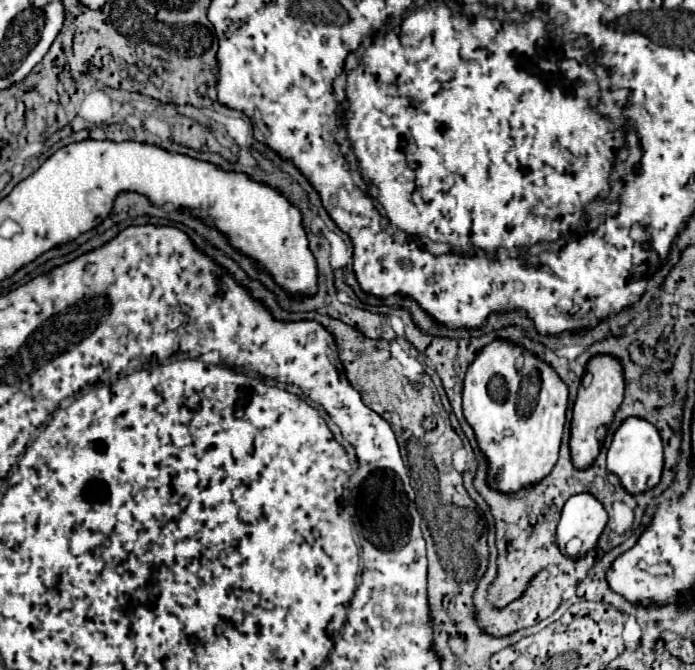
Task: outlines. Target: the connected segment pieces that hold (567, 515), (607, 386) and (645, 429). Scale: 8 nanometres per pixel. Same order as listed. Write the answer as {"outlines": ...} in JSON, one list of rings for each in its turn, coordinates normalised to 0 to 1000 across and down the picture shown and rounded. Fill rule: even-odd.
{"outlines":[[[[829,737],[823,740],[812,758],[803,782],[803,815],[812,824],[814,812],[823,803],[837,806],[837,830],[858,818],[869,788],[875,779],[875,767],[869,755],[852,737]]],[[[855,531],[846,540],[843,564],[832,579],[832,594],[826,603],[826,624],[823,624],[823,642],[820,642],[820,675],[823,675],[823,693],[829,699],[849,699],[852,687],[863,678],[863,639],[875,642],[881,633],[881,621],[886,618],[889,606],[895,603],[898,591],[898,558],[895,546],[881,531]]],[[[924,624],[898,627],[895,636],[886,642],[881,666],[875,672],[875,701],[892,713],[904,737],[921,737],[938,731],[950,719],[953,699],[955,699],[955,672],[947,642]]]]}

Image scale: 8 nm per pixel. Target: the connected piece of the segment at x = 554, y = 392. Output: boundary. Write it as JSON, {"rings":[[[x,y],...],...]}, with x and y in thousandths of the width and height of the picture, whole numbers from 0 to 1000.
{"rings":[[[714,507],[711,513],[694,519],[685,537],[676,543],[668,567],[665,606],[668,624],[679,636],[685,660],[702,687],[702,722],[711,731],[725,737],[742,737],[748,728],[763,728],[765,722],[783,716],[788,704],[794,704],[803,687],[809,657],[817,579],[786,540],[780,540],[760,522]]]}

